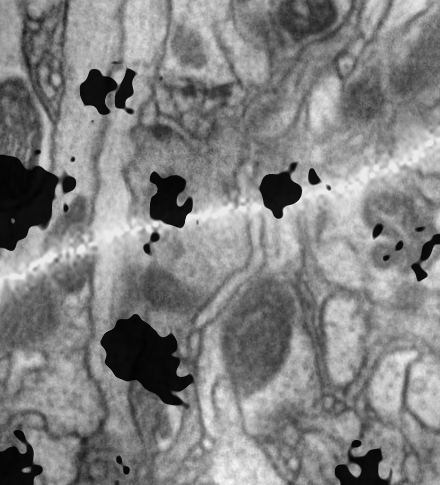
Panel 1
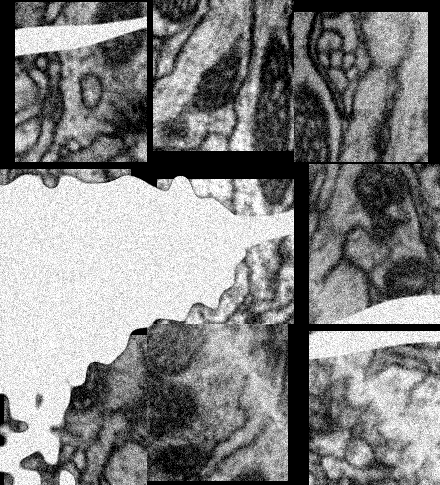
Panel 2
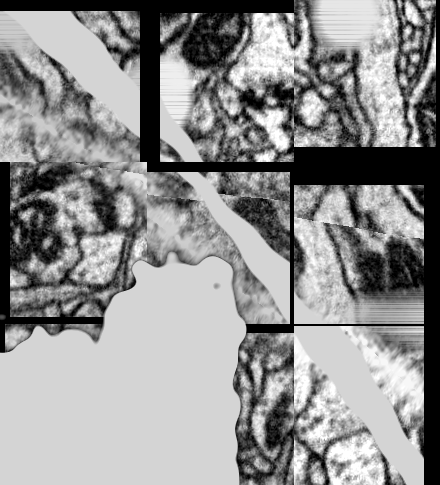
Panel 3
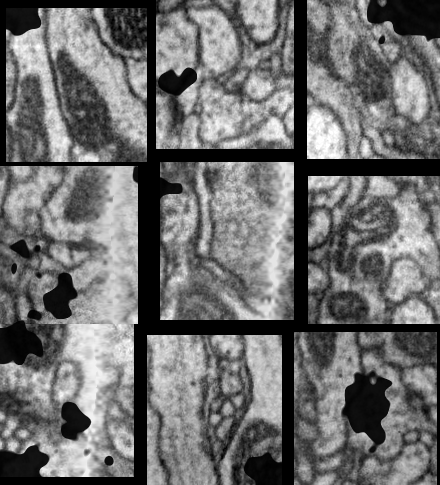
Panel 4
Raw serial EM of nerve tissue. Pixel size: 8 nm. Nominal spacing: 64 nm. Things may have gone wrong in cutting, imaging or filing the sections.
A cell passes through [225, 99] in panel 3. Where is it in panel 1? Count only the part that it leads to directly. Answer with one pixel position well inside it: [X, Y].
[235, 94]

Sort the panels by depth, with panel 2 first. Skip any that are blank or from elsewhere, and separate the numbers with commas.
2, 4, 1, 3

